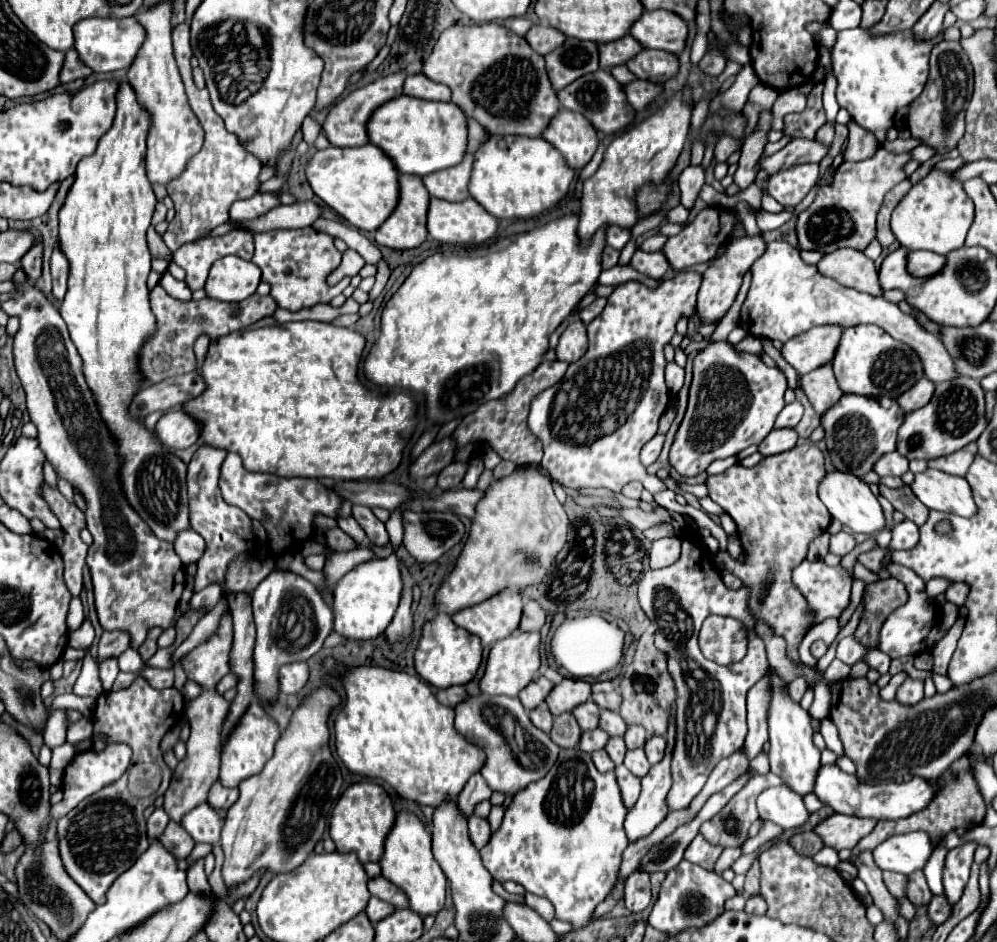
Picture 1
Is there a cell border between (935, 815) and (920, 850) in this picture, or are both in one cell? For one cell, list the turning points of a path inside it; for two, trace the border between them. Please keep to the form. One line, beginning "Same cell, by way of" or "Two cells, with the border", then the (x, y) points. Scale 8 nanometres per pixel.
Two cells, with the border (872, 851), (886, 838), (893, 835), (909, 834), (915, 831), (925, 832), (926, 836), (929, 836), (930, 844), (934, 846)

